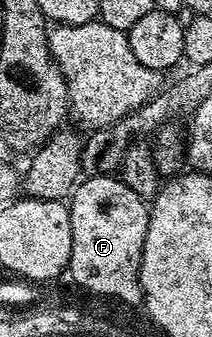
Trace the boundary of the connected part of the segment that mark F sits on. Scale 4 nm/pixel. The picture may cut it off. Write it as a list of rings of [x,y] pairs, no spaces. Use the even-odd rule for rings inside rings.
[[[93,175],[84,178],[76,186],[69,199],[71,208],[71,232],[73,245],[71,246],[71,262],[69,275],[80,288],[98,288],[98,291],[119,294],[123,299],[143,303],[143,287],[139,283],[139,266],[143,260],[143,246],[147,232],[148,204],[141,196],[129,189],[119,177],[110,175]]]

